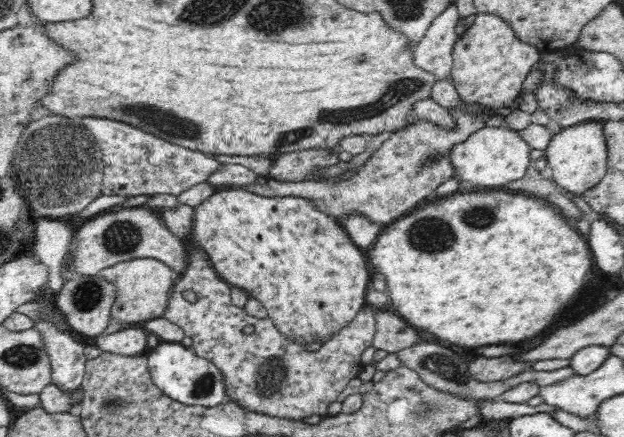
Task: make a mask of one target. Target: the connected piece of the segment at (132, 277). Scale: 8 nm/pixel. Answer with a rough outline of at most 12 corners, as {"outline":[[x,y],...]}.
{"outline":[[155,258],[100,270],[115,287],[110,318],[163,317],[176,272]]}

